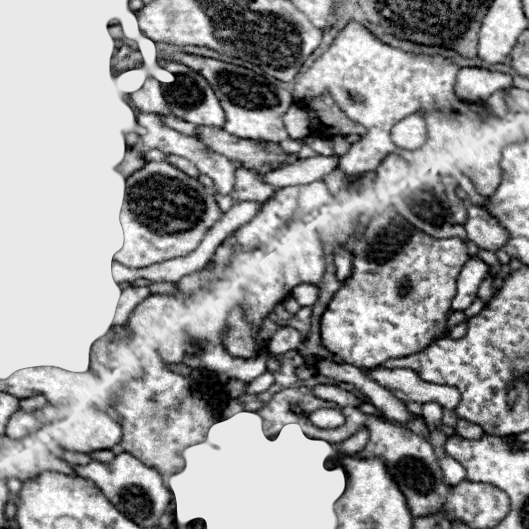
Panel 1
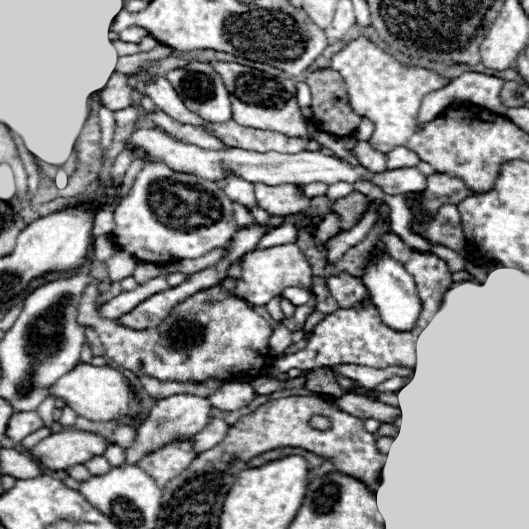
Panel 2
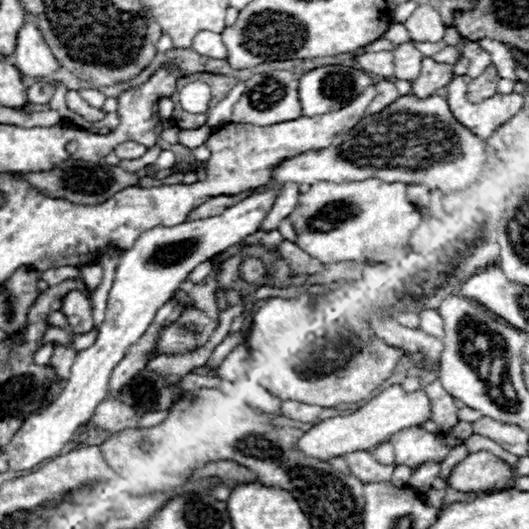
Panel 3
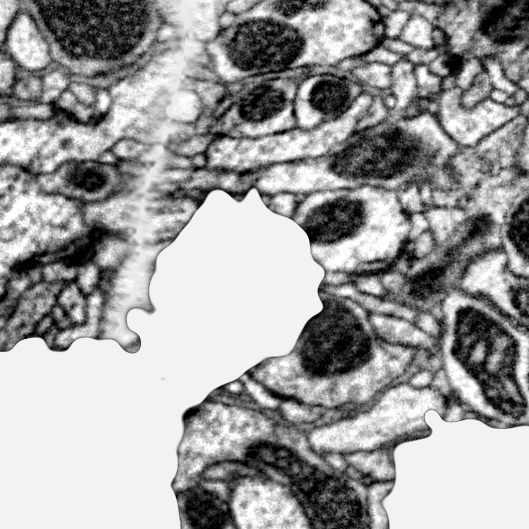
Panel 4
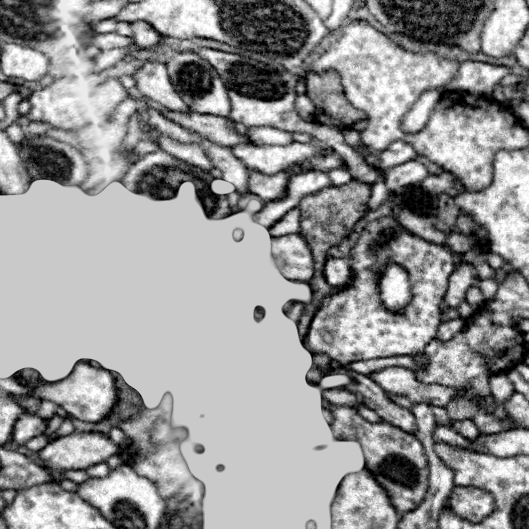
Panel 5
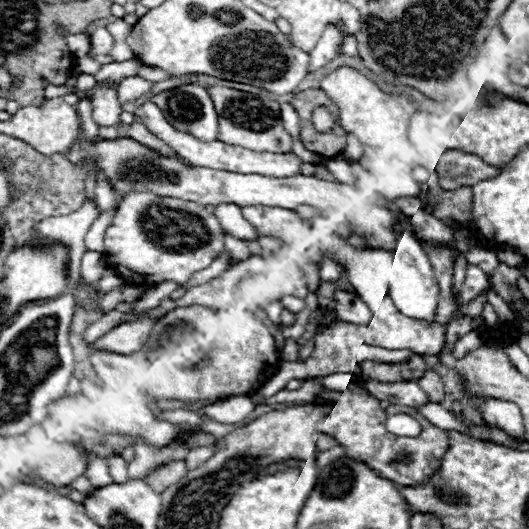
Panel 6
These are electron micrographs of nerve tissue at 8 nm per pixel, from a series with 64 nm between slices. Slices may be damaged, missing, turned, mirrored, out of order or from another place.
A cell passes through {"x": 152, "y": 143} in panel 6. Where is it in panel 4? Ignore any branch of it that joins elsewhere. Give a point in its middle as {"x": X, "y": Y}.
{"x": 378, "y": 113}

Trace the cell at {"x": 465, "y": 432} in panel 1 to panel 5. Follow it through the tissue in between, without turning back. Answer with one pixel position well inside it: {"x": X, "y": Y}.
{"x": 468, "y": 428}

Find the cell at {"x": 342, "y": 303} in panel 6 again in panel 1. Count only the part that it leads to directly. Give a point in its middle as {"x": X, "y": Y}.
{"x": 343, "y": 261}

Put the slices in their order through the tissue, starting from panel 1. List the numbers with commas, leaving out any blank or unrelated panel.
1, 5, 2, 6, 4, 3

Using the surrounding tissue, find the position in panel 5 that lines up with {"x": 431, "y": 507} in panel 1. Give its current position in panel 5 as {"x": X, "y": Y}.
{"x": 421, "y": 505}

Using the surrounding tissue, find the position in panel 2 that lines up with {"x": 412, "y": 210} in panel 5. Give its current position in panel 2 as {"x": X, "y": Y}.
{"x": 414, "y": 217}

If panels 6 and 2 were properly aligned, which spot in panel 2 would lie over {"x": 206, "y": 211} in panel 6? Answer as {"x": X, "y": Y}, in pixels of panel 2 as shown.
{"x": 220, "y": 191}

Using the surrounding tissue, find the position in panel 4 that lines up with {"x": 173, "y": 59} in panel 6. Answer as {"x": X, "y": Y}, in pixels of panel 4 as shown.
{"x": 340, "y": 46}

